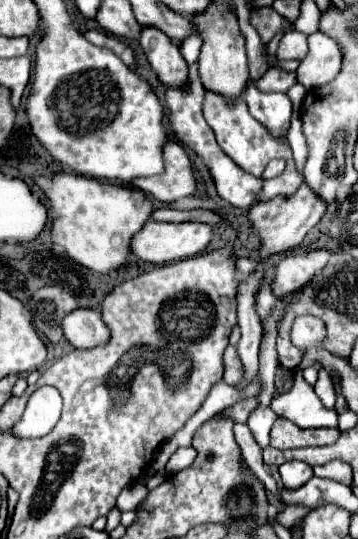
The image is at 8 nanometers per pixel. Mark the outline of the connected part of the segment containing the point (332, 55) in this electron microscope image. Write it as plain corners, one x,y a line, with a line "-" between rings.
320,31
308,36
308,48
310,52
300,62
296,76
298,82
310,90
334,80
342,68
342,58
336,42

